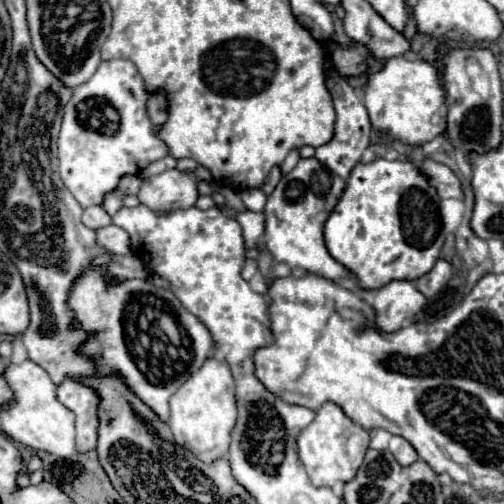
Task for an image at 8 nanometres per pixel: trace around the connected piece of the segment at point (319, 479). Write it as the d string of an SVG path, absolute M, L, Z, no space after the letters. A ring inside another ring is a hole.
M325 402L317 410L315 420L305 430L301 430L297 444L299 444L299 458L311 482L315 486L333 486L337 482L349 482L355 478L357 468L361 466L369 446L369 432L353 424L353 420L347 418L337 404Z

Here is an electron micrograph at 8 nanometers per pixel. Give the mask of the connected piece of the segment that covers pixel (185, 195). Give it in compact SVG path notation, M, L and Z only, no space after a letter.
M177 168L165 170L153 178L143 180L139 190L141 204L157 212L169 212L175 208L195 206L199 198L197 176L193 172L181 172Z

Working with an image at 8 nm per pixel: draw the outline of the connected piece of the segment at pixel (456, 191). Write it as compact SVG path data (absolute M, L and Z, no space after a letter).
M427 158L425 164L421 166L421 170L429 178L429 182L437 188L437 192L439 192L441 198L457 198L457 200L463 200L461 182L459 182L459 178L445 164L439 164L439 162Z

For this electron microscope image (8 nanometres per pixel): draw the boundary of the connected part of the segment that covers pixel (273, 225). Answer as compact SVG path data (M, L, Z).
M301 158L293 172L283 176L273 194L267 198L267 228L263 240L273 258L285 262L291 270L301 268L303 272L311 272L327 280L353 278L353 274L329 254L323 242L323 226L337 206L343 190L345 180L337 178L337 174L333 174L331 170L325 170L325 166L317 162L317 158Z

